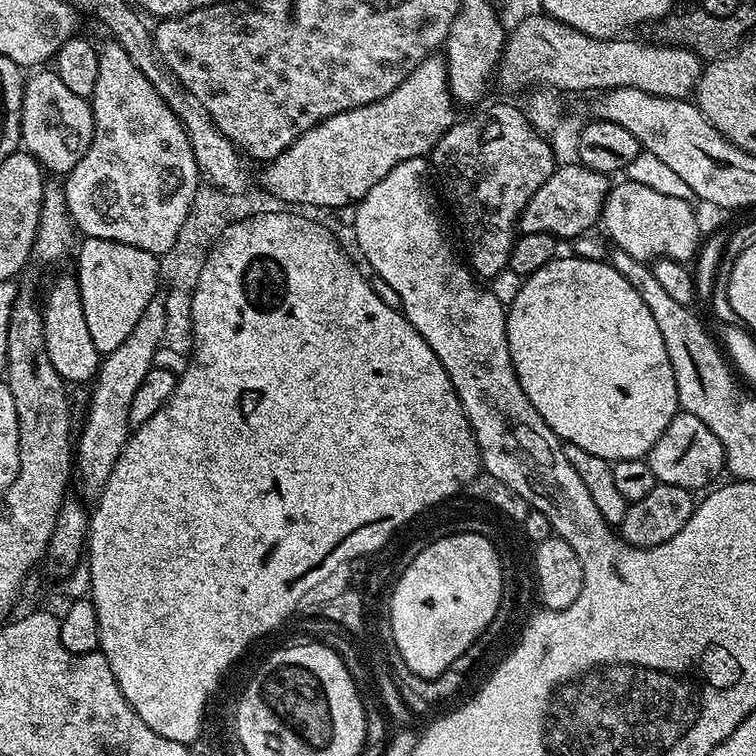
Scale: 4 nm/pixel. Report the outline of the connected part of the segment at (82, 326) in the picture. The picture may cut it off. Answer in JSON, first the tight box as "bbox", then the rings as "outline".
{"bbox":[42,275,101,385],"outline":[[[75,275],[60,276],[42,296],[44,313],[44,333],[46,334],[46,354],[54,362],[54,370],[69,385],[91,381],[100,370],[101,352],[90,342],[90,330],[86,326],[86,314],[82,314],[80,288],[76,285]]]}

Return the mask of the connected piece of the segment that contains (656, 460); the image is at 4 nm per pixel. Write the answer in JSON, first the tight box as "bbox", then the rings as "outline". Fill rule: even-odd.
{"bbox":[646,410,725,490],"outline":[[[680,410],[675,418],[662,430],[662,438],[654,442],[654,446],[646,457],[650,470],[654,470],[654,478],[662,484],[697,490],[696,488],[707,489],[713,483],[712,479],[721,471],[725,471],[724,447],[722,442],[702,422],[702,418],[694,418],[694,414]]]}

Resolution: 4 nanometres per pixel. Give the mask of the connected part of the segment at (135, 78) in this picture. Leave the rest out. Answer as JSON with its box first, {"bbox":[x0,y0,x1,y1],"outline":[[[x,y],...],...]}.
{"bbox":[63,40,202,258],"outline":[[[105,40],[105,44],[101,43],[98,48],[98,83],[90,97],[94,134],[80,161],[63,177],[66,202],[70,206],[73,224],[85,237],[138,246],[160,258],[174,246],[182,224],[190,214],[202,177],[198,162],[194,162],[190,138],[174,110],[166,106],[146,74],[130,62],[130,54],[126,54],[115,40]]]}

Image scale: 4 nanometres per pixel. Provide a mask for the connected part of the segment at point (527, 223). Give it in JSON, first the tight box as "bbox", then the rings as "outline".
{"bbox":[519,162,610,241],"outline":[[[571,162],[557,167],[546,182],[528,200],[524,212],[520,215],[519,231],[523,234],[550,234],[561,241],[572,240],[592,227],[604,215],[604,203],[608,197],[610,180],[605,173],[590,170],[579,162]]]}

